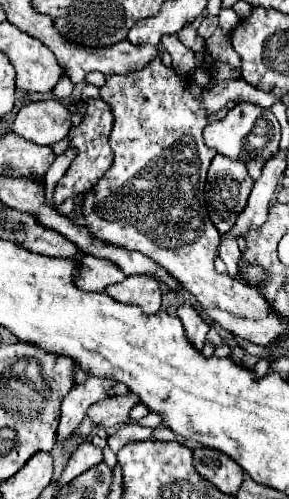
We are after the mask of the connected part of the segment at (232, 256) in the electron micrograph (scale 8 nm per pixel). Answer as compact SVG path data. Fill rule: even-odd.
M223 234L221 236L219 258L225 262L227 270L229 270L229 266L235 266L237 268L237 262L241 260L241 250L237 248L237 238L229 238L229 234Z

